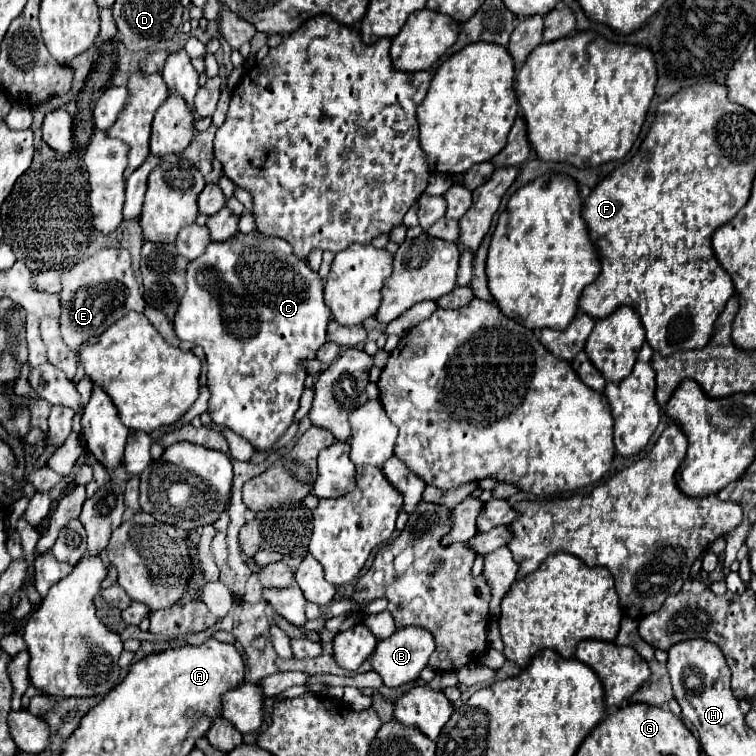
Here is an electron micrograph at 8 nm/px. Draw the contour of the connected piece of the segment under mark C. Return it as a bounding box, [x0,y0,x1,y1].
[173,233,331,451]

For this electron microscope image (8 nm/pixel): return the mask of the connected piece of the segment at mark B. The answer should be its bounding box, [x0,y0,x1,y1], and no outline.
[371,627,435,687]

